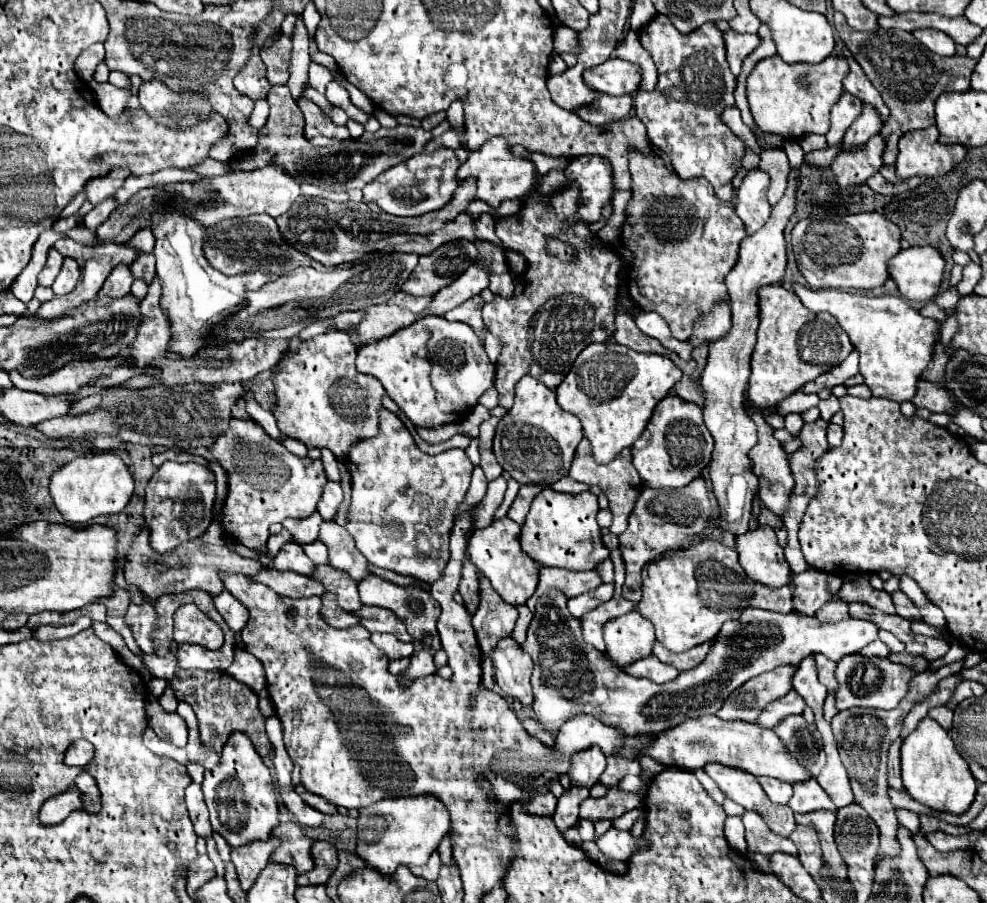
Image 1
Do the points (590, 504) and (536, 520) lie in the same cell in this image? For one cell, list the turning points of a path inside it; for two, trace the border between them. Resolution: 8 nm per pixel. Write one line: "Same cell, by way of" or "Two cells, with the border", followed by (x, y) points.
Same cell, by way of (562, 526), (554, 531)

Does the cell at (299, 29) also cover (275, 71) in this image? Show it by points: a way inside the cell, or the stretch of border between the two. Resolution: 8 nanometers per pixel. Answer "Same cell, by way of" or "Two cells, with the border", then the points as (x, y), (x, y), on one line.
Two cells, with the border (286, 85), (289, 78), (288, 68), (291, 58), (291, 37)

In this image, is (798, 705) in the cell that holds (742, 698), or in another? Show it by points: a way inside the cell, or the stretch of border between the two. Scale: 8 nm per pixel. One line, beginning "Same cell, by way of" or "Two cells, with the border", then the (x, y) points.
Two cells, with the border (756, 723), (758, 716), (766, 709), (770, 702), (782, 698), (782, 696), (785, 696), (793, 689)

